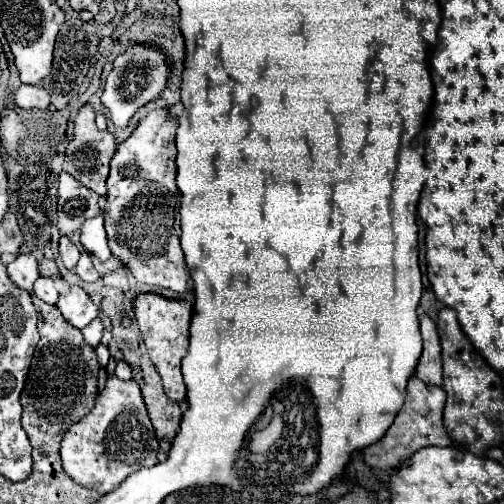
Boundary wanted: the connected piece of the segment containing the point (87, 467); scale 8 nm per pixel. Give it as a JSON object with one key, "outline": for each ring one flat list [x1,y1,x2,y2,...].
{"outline":[[116,376,108,378,106,388,98,394,92,412,64,432,60,448,64,472,80,486,92,488,100,494,114,492,132,472,154,466,158,462,156,454,158,440,138,384,132,380,122,382]]}

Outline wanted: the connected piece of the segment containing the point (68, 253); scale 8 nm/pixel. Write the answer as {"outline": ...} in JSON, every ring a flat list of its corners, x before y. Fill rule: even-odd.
{"outline":[[62,236,58,248,60,248,60,256,62,256,64,266,66,266,68,270,74,270,76,262,78,262,78,258,80,258,80,250,76,248,76,244,74,244,68,236]]}

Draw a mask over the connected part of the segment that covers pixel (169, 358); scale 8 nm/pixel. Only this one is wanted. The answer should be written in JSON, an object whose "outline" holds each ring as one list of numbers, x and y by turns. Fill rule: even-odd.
{"outline":[[146,292,146,294,136,294,136,298,132,302,132,312,134,312,138,328,142,332,146,352,148,352,150,360,154,362,156,372,162,378,166,396,170,400,184,402,186,386,184,386,182,372,180,372,180,360,188,352,188,324,190,324,190,316,192,316,192,304,186,300,170,300,160,294]]}

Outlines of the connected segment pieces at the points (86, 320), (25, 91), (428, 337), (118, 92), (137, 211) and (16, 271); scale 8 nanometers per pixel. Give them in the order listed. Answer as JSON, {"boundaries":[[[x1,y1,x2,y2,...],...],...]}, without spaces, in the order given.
{"boundaries":[[[78,286,70,288,68,294,60,296,58,302,56,302,56,306,60,308,62,316,64,316,74,328,80,328,80,330,86,328,86,326,98,316,96,304,94,304,94,302,88,298,88,294,86,294,82,288,78,288]],[[20,84,16,90,16,104,22,108,48,108,50,96,42,86,34,84]],[[420,316,420,332,424,340,424,350,414,376,424,380,424,384,442,386,442,352,436,324,428,316]],[[142,42,128,44,128,48,114,58,114,68,106,76,104,92,100,98,108,120,118,128,126,128,130,118,138,112,138,108,156,100,164,92,170,74,172,74,172,60,162,48]],[[168,108,150,112,134,134,124,140,112,162,108,176,108,196,104,202,104,218,108,232,108,246,132,272,138,282,164,286,174,292,188,288,184,272,184,254,178,234,174,230,174,210,180,198,176,186,176,136,178,120,170,118]],[[20,254,14,262,8,264,8,276,16,286,32,292,32,284,40,278,38,260,32,254]]]}

